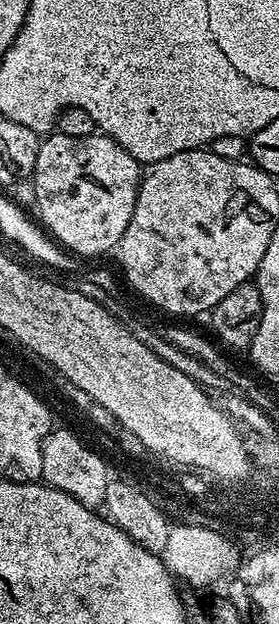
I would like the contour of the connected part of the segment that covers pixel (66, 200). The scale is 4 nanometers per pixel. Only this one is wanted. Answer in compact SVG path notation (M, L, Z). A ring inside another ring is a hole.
M94 133L87 137L46 134L41 139L41 148L35 157L35 169L31 176L33 199L37 202L38 213L41 214L40 222L57 243L78 257L112 252L127 229L127 221L131 221L131 213L135 213L142 174L142 164L107 134Z

